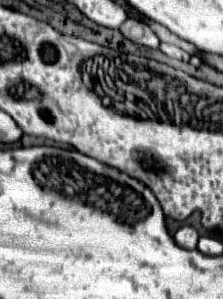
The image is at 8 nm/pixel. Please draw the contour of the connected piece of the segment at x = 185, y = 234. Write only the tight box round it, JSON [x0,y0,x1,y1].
[174,226,198,250]

